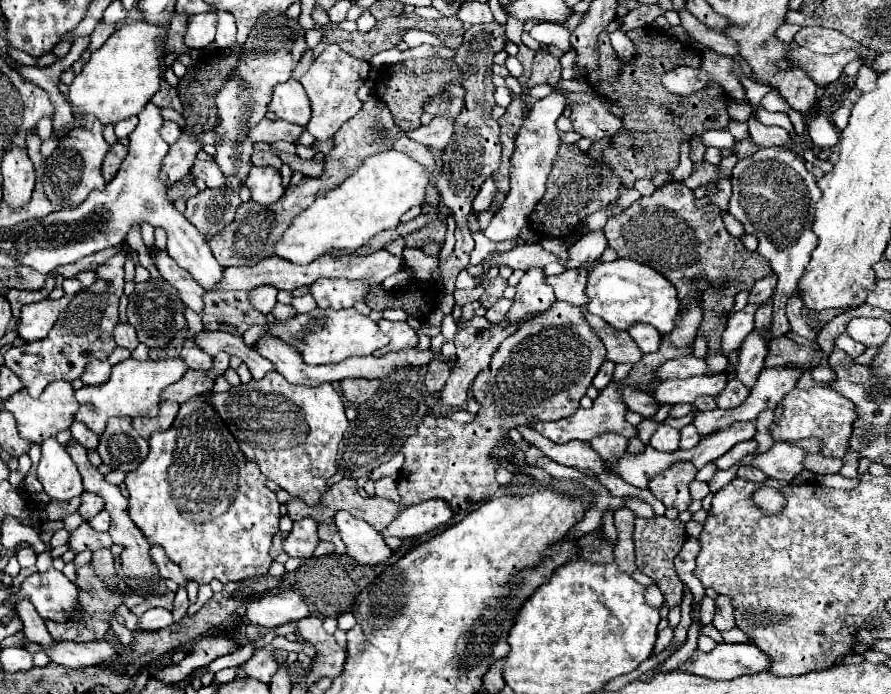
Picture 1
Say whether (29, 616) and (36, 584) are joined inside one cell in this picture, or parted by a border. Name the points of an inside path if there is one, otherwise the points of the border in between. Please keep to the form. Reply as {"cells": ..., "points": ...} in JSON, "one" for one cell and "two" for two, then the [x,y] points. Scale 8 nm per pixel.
{"cells":"two","points":[[14,607],[17,603],[19,603],[21,599],[27,598],[33,604],[33,607],[36,607],[38,614],[45,621]]}

